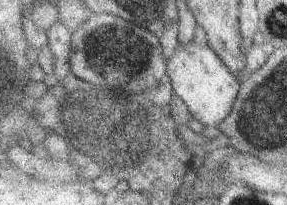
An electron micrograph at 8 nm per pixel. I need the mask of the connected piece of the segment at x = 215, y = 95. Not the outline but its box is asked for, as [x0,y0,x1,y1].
[168,41,242,127]

